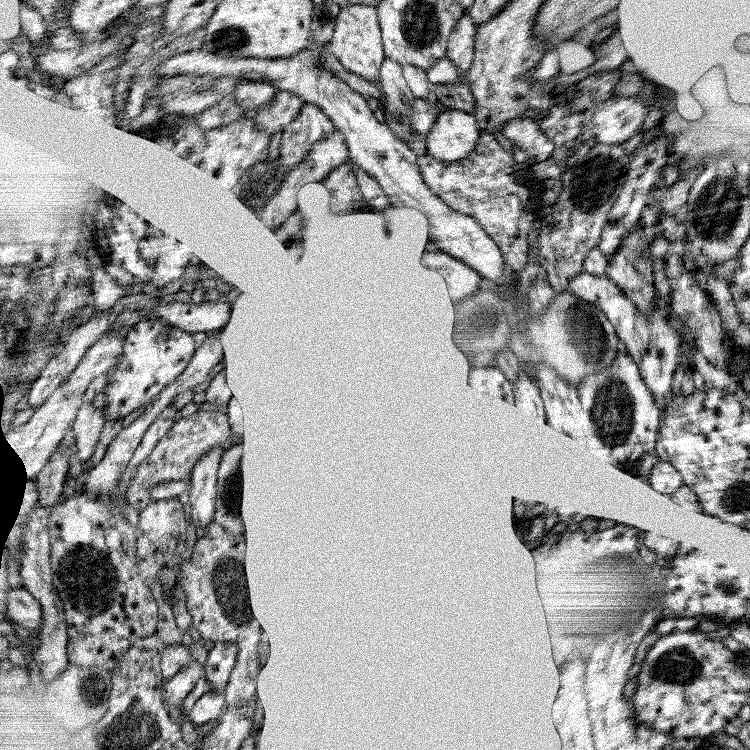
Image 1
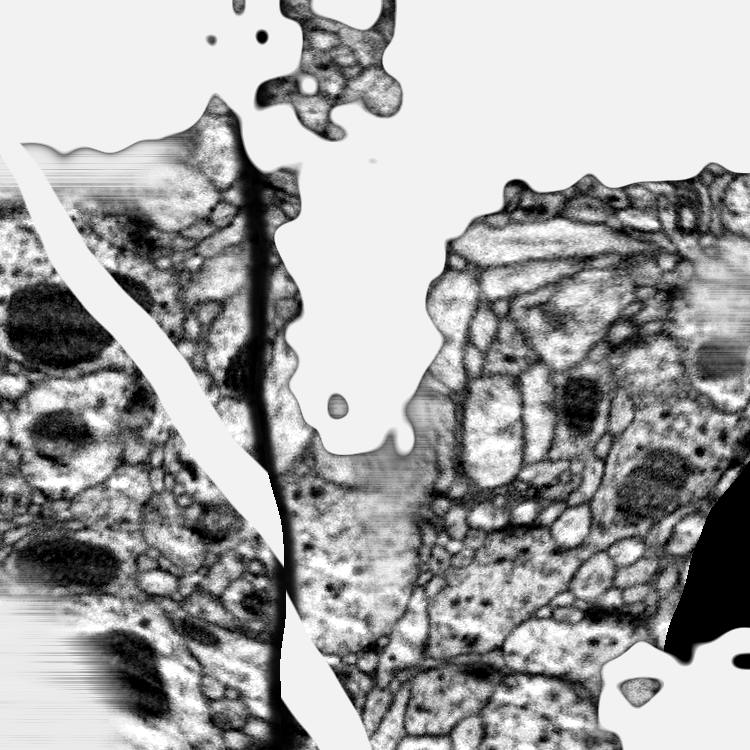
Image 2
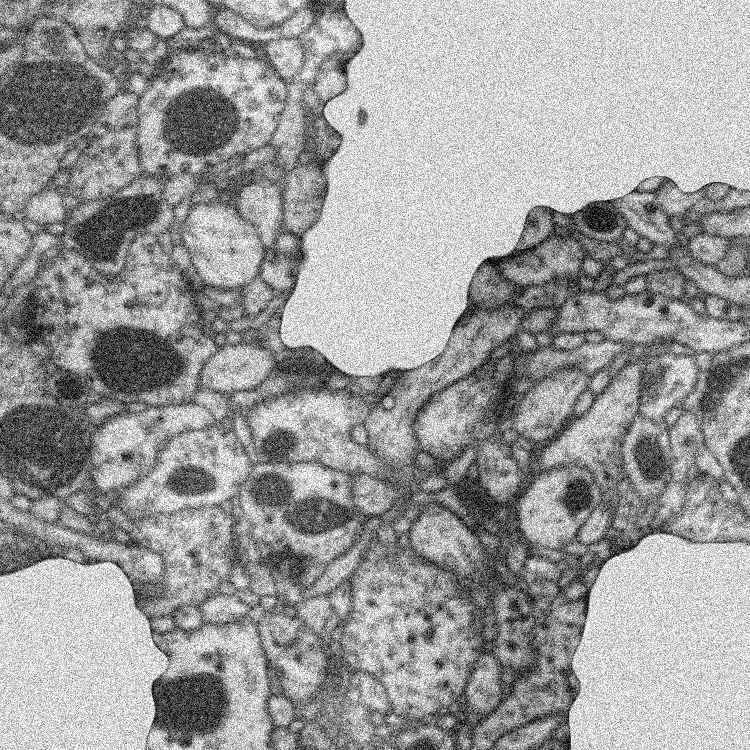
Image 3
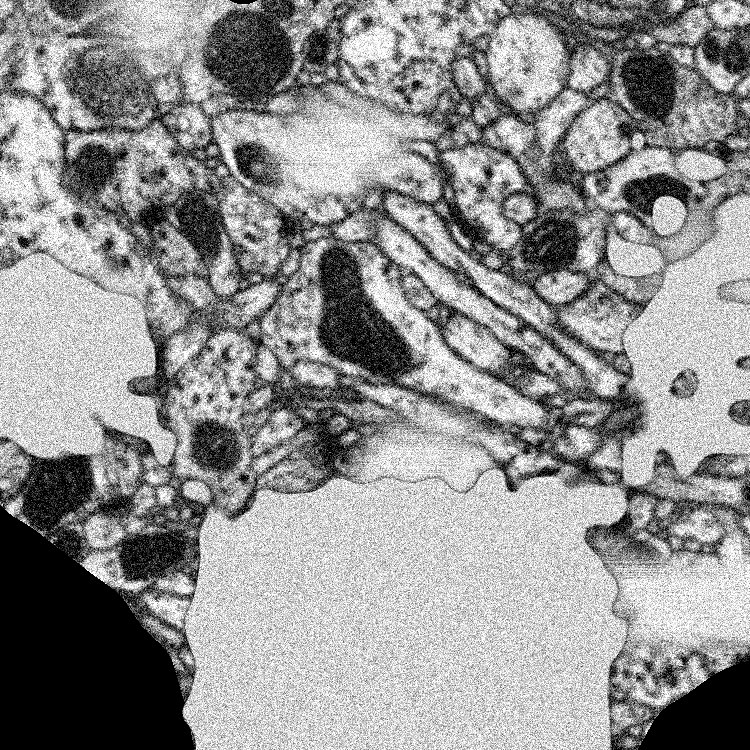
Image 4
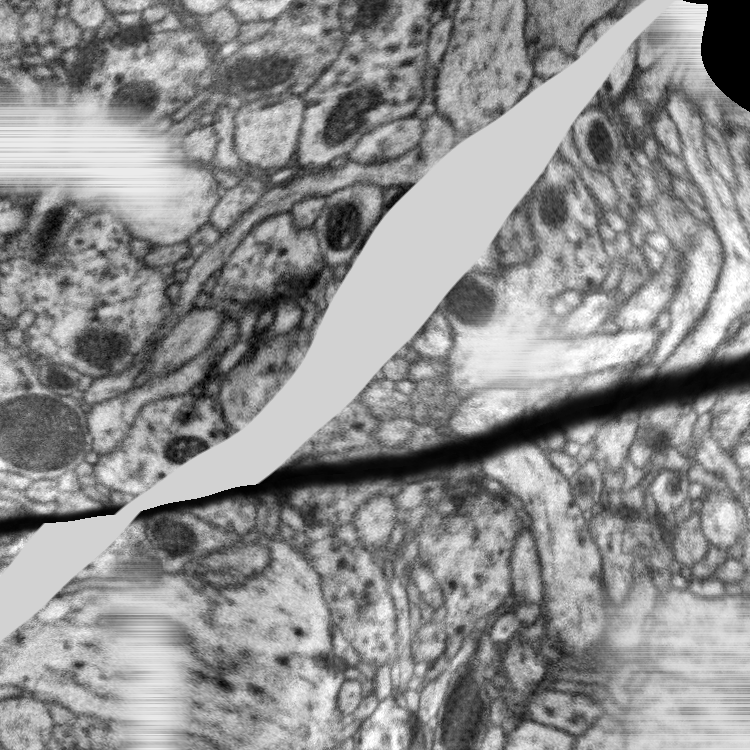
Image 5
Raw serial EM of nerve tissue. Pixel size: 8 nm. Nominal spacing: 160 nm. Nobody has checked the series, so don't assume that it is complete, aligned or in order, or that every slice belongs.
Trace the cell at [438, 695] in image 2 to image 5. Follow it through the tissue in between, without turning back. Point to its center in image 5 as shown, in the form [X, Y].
[566, 712]

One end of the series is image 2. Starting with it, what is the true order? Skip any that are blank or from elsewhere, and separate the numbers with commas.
2, 3, 5, 4, 1

